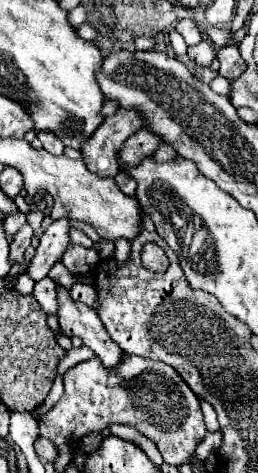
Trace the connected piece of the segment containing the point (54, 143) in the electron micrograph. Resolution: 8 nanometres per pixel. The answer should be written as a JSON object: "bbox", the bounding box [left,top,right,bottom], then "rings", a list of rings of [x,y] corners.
{"bbox":[38,131,64,157],"rings":[[[42,131],[42,133],[38,133],[38,139],[42,141],[42,147],[44,147],[48,153],[52,153],[52,155],[56,155],[56,157],[64,153],[64,143],[62,143],[54,133]]]}

